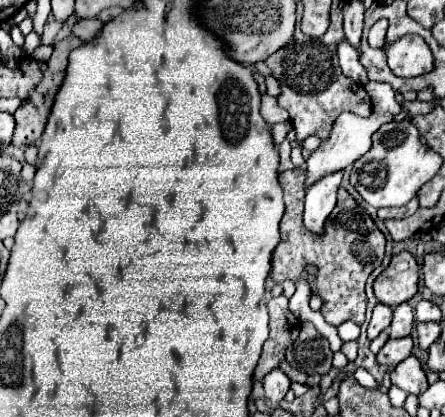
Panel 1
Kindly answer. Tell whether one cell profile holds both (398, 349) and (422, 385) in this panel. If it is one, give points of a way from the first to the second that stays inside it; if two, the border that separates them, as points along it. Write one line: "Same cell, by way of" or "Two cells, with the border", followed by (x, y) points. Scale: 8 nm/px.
Two cells, with the border (392, 369), (412, 354)

